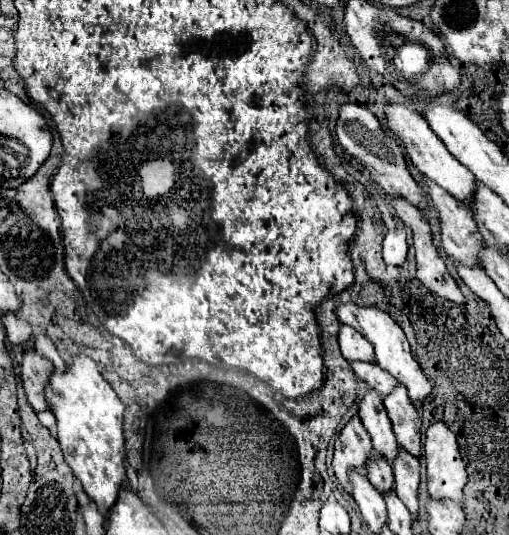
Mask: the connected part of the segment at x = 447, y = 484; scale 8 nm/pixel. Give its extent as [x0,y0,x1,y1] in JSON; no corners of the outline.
[423,423,467,503]

